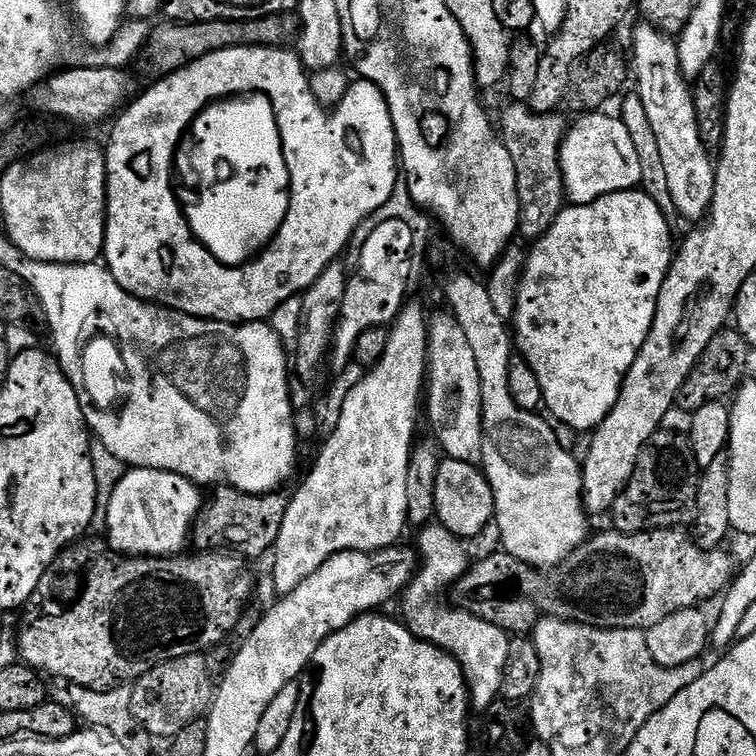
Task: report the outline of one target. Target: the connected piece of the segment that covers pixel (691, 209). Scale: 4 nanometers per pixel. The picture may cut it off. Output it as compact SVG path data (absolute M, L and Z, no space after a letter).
M641 23L636 32L636 68L634 64L634 80L640 83L638 94L642 98L642 106L646 106L646 114L650 117L650 127L658 137L658 150L662 153L662 163L666 170L666 186L670 186L670 198L674 198L677 213L690 220L699 221L705 217L713 200L714 182L716 181L715 165L708 149L698 136L693 91L689 90L689 81L680 72L676 40L671 35L659 32L651 24Z

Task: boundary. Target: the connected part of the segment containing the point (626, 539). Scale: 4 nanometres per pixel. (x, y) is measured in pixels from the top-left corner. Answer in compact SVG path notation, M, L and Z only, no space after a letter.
M656 528L652 532L607 531L608 532L600 532L597 536L596 533L589 535L588 539L584 541L584 544L575 548L563 562L547 570L543 568L534 568L532 565L522 562L518 558L514 558L511 554L503 550L492 552L489 556L482 557L477 564L475 561L463 576L459 576L459 578L455 580L451 585L451 603L455 605L455 607L461 608L462 611L474 614L478 618L482 618L486 622L498 626L509 634L531 633L539 620L545 618L566 620L574 624L585 624L586 626L594 626L595 628L639 628L641 630L647 630L654 626L658 626L658 622L662 622L662 618L670 618L670 614L674 614L678 610L694 608L703 603L704 600L708 600L712 597L719 597L733 577L734 567L732 568L732 560L724 553L724 550L700 548L689 533L688 536L684 533L687 531L674 528Z

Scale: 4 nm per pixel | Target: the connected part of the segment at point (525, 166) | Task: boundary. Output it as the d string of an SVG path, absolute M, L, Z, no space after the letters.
M512 102L509 105L500 116L500 124L498 120L498 132L506 150L510 152L517 174L519 235L524 235L528 242L535 242L547 234L566 206L564 179L560 169L560 147L564 141L566 123L559 111L533 112L524 102Z

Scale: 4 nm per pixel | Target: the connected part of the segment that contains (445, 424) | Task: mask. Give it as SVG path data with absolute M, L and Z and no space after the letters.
M443 310L428 321L428 371L426 373L426 408L428 420L436 431L435 443L445 457L453 460L479 461L482 442L480 383L474 350L466 339L466 330L458 326L451 311Z

